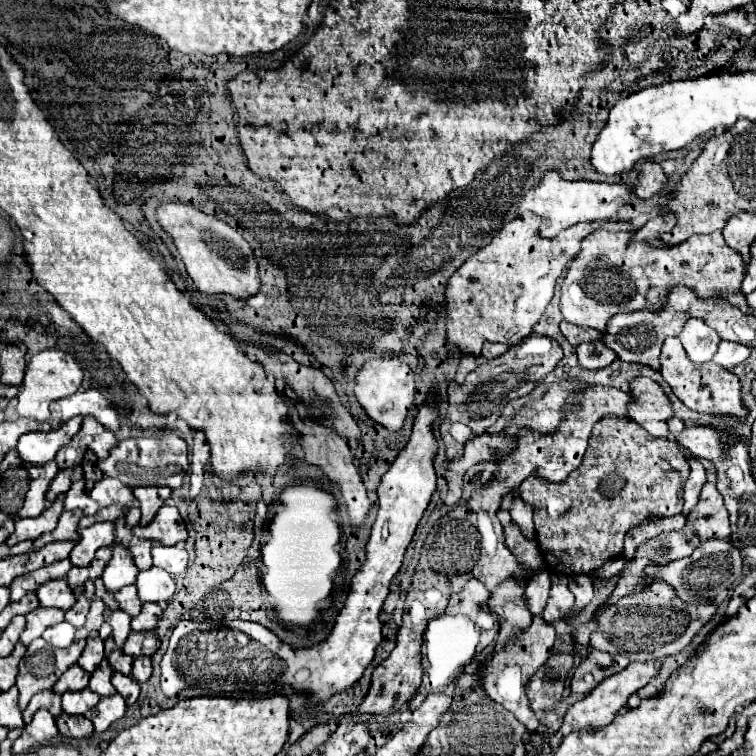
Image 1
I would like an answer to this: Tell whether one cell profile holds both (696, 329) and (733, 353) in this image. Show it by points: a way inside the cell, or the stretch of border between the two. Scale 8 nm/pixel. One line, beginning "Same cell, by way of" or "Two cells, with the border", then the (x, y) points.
Two cells, with the border (712, 361), (712, 358), (716, 354), (721, 340)

